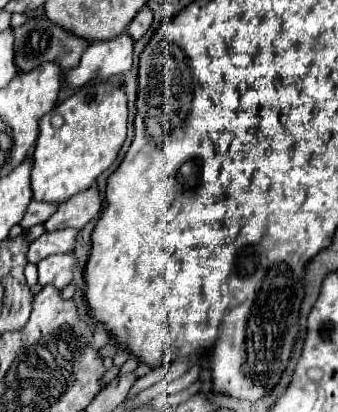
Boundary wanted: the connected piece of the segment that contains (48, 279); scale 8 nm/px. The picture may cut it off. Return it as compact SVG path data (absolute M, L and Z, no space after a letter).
M71 254L47 256L37 264L37 268L39 268L39 280L37 282L41 286L53 284L57 290L61 290L71 282L75 264L77 264L77 260Z

